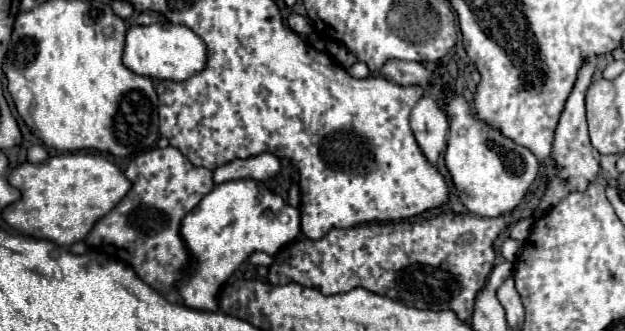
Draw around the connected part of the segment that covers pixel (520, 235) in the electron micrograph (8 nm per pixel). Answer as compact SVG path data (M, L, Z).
M525 218L525 220L519 220L513 228L511 228L511 232L509 232L509 238L511 240L517 240L517 242L525 242L527 240L527 236L529 236L529 232L531 232L531 226L533 226L533 218Z

